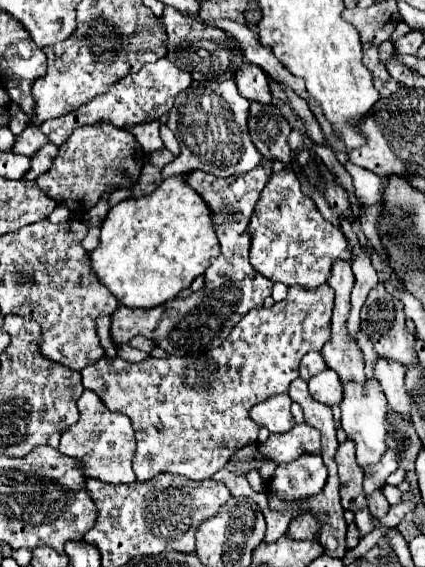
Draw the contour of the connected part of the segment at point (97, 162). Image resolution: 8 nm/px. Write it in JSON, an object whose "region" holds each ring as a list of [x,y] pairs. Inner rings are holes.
{"region":[[[109,122],[81,126],[63,142],[59,154],[53,160],[53,166],[45,174],[41,174],[35,182],[45,194],[49,194],[59,204],[67,204],[75,212],[89,212],[99,202],[101,194],[105,192],[105,188],[109,188],[109,184],[115,186],[121,184],[121,188],[129,188],[137,182],[143,162],[127,162],[135,156],[137,148],[139,144],[133,134],[115,128]],[[119,166],[121,170],[129,172],[129,178],[123,178]]]}

